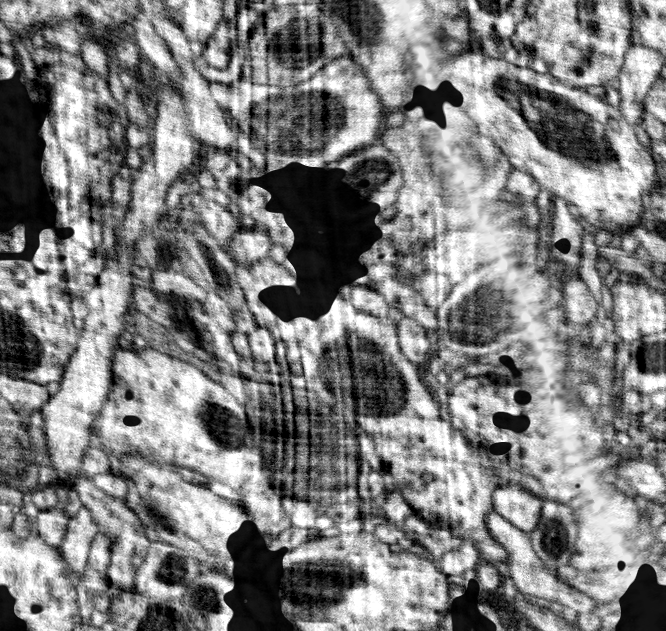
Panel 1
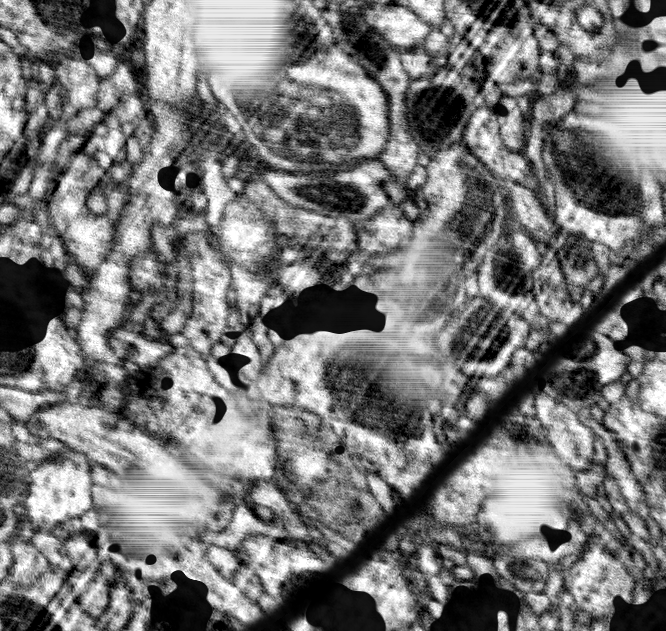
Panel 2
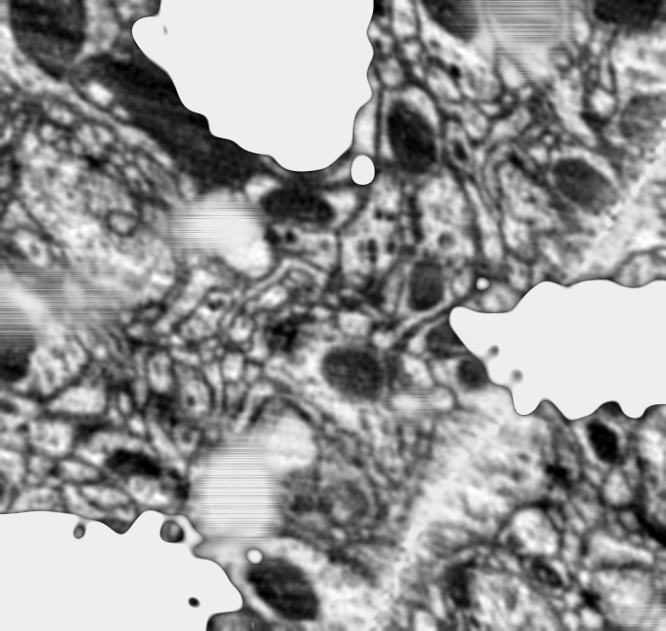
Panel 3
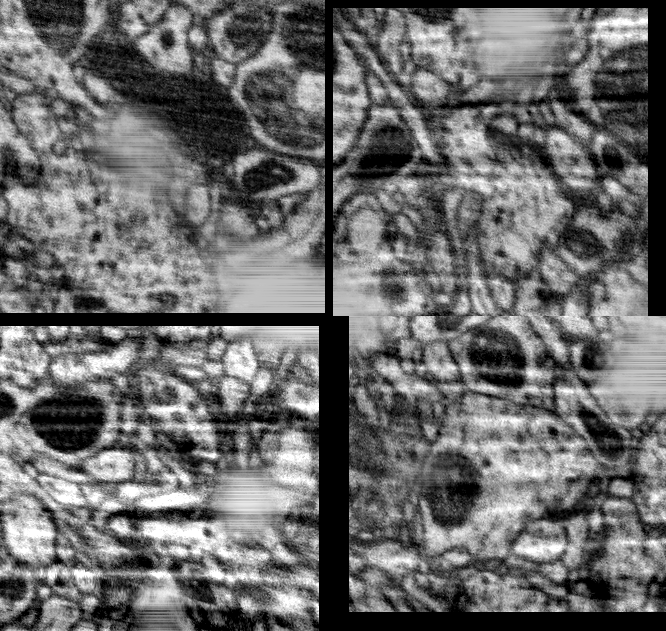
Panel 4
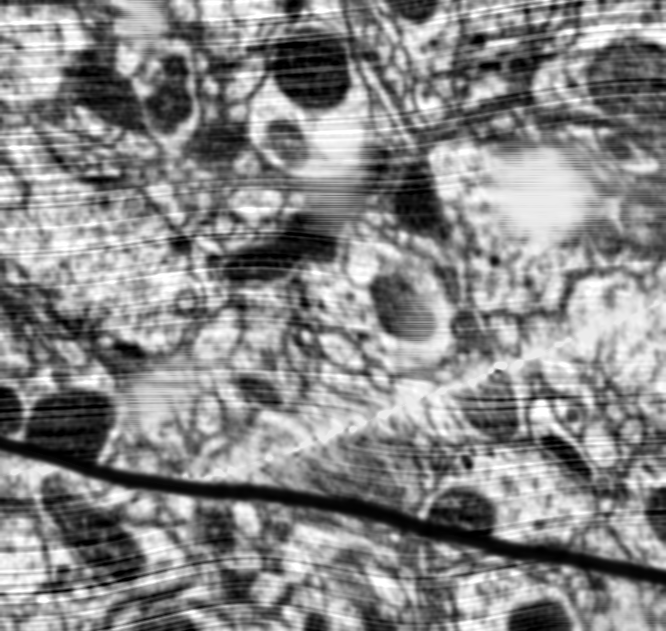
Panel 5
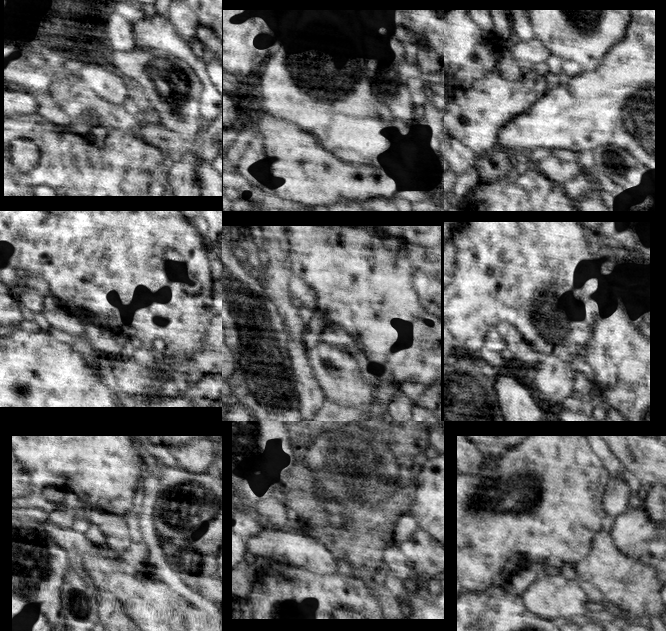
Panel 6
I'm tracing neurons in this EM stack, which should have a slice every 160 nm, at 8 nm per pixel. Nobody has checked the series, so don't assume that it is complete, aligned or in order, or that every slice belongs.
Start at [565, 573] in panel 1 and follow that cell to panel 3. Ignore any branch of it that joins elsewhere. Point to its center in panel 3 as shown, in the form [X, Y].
[623, 595]

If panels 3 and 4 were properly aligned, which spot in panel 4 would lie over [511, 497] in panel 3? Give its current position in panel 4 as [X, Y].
[517, 503]

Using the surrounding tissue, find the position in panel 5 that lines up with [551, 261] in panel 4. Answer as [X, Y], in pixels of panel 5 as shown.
[563, 264]

